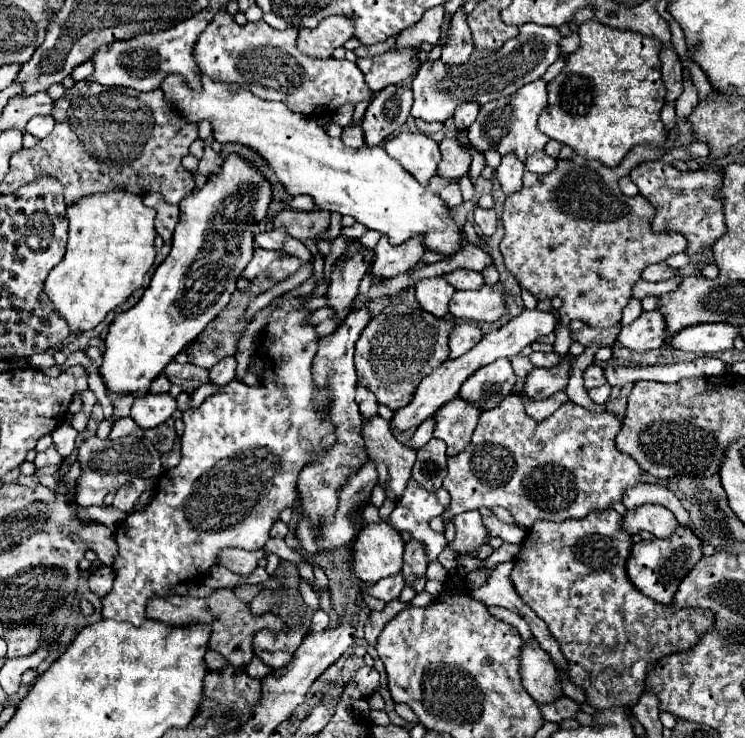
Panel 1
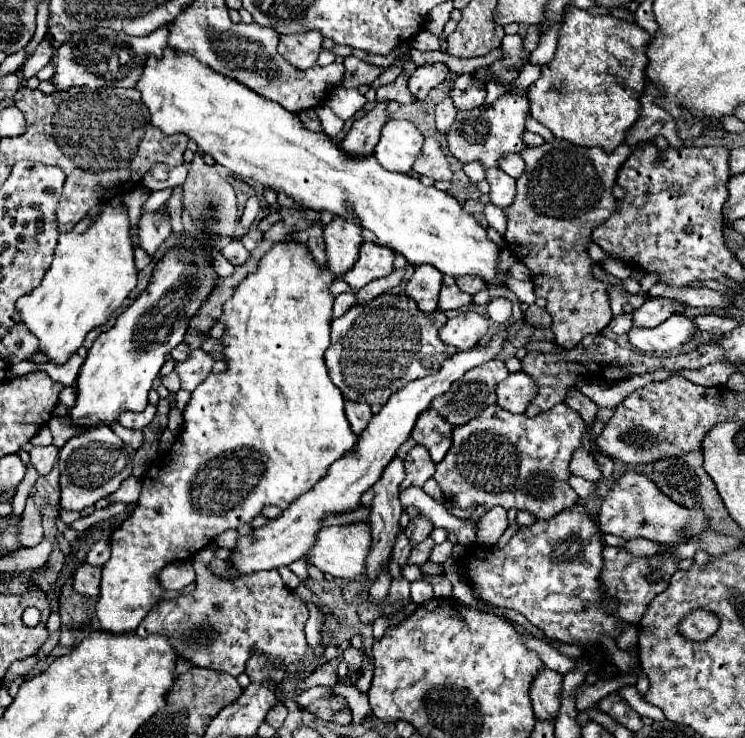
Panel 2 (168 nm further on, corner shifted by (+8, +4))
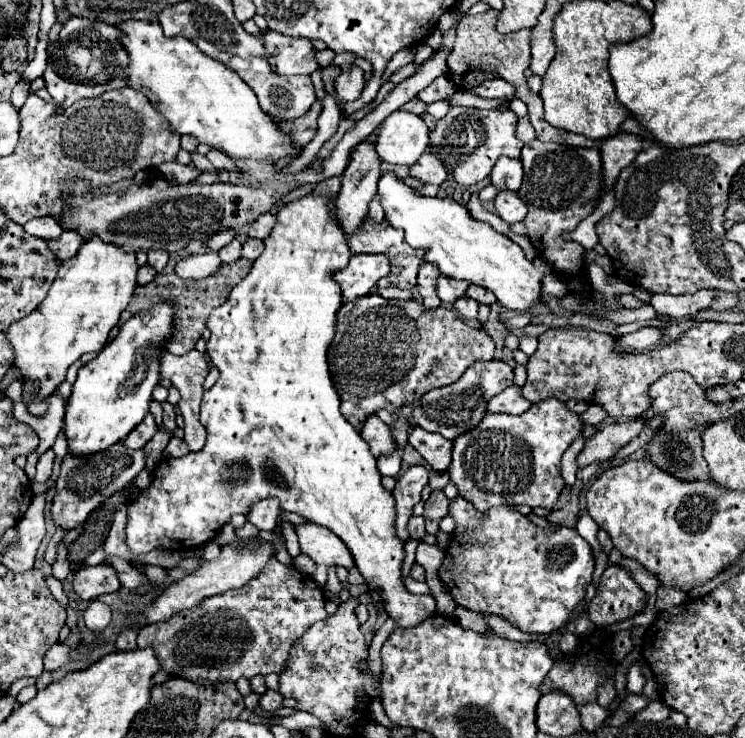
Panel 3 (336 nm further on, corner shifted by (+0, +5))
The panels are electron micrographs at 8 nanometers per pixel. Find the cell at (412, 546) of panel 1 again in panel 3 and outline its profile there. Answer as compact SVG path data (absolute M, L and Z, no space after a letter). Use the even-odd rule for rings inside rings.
M432 492L432 496L426 500L424 504L424 520L440 520L442 516L448 514L448 498L444 496L444 492Z

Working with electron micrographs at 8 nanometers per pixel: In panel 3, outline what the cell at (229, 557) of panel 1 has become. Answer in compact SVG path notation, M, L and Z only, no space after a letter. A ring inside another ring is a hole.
M272 560L264 574L240 590L210 596L190 610L164 622L148 624L138 632L138 648L152 646L160 656L162 670L172 676L216 684L220 680L252 678L256 674L280 674L286 670L292 646L308 628L324 620L324 592L312 576L300 574L294 566Z

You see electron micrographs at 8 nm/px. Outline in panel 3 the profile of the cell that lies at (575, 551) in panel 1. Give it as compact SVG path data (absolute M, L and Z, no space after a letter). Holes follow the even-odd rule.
M460 496L450 504L450 514L456 520L456 530L446 550L446 558L442 560L440 578L458 606L474 612L498 614L528 634L548 634L568 622L576 606L584 600L596 566L590 544L576 532L576 528L552 524L544 530L512 510L512 506L500 506L482 514Z

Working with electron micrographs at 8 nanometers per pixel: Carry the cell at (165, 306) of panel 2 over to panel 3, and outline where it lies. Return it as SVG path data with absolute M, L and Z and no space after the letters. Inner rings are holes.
M156 304L150 310L144 310L140 314L134 314L128 324L124 324L114 340L110 340L100 354L86 362L78 370L78 378L72 386L72 396L66 404L66 416L64 416L64 432L68 438L68 450L72 454L92 454L108 448L110 444L120 442L126 438L130 430L134 430L136 424L144 420L144 416L150 410L152 392L160 384L160 358L162 352L166 352L166 342L174 336L174 304Z

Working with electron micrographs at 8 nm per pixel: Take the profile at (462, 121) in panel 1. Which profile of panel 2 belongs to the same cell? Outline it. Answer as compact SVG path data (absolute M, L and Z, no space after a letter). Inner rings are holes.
M460 75L454 81L454 87L450 91L452 101L456 109L474 109L480 107L486 99L486 85L478 83L472 75Z

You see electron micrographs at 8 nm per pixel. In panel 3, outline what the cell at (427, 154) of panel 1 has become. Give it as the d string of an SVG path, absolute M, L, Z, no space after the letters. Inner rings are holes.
M404 110L392 112L376 138L376 150L384 162L412 166L428 146L426 122Z

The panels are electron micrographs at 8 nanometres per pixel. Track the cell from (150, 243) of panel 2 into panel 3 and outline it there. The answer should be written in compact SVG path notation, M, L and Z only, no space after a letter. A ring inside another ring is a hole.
M150 250L148 252L148 264L156 270L156 272L162 272L168 264L168 252L164 250Z

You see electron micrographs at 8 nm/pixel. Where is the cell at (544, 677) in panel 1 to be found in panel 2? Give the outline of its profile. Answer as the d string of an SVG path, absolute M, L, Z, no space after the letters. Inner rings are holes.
M544 669L538 675L540 677L536 677L530 687L530 699L532 699L536 719L540 721L556 719L556 713L560 709L562 675L550 669Z

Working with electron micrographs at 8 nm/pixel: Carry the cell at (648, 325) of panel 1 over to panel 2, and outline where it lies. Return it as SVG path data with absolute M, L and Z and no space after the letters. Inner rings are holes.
M664 297L648 299L640 309L632 313L634 327L656 327L672 315L674 315L672 299L664 299Z

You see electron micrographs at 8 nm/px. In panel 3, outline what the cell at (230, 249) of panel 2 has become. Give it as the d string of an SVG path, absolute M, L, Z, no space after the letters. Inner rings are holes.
M232 240L230 244L226 244L224 248L220 248L220 258L222 258L222 262L234 262L234 260L238 260L240 258L240 250L242 250L242 244L238 242L238 240Z

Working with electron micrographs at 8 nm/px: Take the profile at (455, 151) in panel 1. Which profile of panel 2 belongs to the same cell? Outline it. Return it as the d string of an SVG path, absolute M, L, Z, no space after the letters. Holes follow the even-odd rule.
M426 137L422 151L420 151L420 157L416 157L412 169L418 175L426 175L434 181L450 181L450 177L452 177L448 159L442 153L442 149L434 137Z

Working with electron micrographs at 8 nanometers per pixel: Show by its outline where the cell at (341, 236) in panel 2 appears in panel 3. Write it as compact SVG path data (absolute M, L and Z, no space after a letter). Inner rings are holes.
M366 138L362 140L358 146L352 148L350 152L350 162L342 174L342 186L336 198L336 216L338 216L338 224L344 230L346 236L352 236L360 230L360 226L364 224L364 218L368 214L368 204L370 200L376 196L376 184L380 178L380 156L376 152L376 144Z

